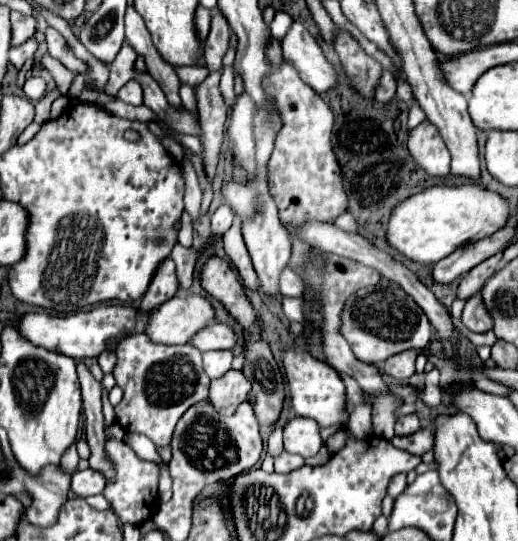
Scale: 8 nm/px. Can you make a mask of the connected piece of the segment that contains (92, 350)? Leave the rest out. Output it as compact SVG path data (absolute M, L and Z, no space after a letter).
M100 305L88 313L76 313L72 317L50 317L46 313L24 313L18 319L18 333L38 347L64 353L72 359L98 357L106 349L106 341L114 337L124 337L128 333L144 333L150 313L138 315L134 307L124 305Z

